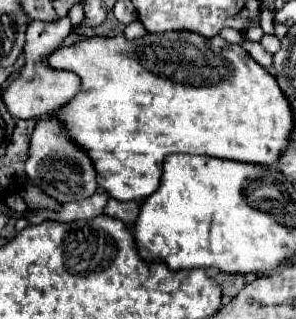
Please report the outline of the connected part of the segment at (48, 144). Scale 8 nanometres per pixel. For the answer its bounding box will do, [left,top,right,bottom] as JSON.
[26,116,96,204]

